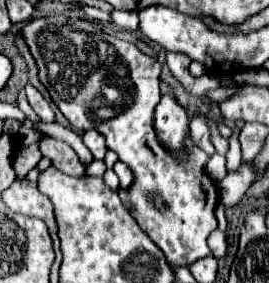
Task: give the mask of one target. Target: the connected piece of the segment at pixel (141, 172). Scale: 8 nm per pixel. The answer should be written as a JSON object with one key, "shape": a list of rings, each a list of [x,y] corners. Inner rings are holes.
{"shape":[[[41,16],[31,20],[27,26],[23,26],[21,34],[29,44],[33,58],[37,60],[39,78],[49,90],[51,100],[57,104],[61,114],[71,122],[71,126],[77,132],[85,132],[89,128],[95,128],[97,132],[101,132],[107,140],[107,148],[113,150],[119,156],[119,160],[131,168],[133,182],[127,188],[127,200],[131,203],[130,214],[141,226],[141,230],[163,250],[169,264],[191,266],[193,262],[209,256],[207,236],[217,228],[215,208],[219,204],[219,192],[217,192],[217,184],[205,172],[209,156],[193,144],[189,133],[185,139],[185,146],[187,146],[185,156],[167,154],[167,150],[157,142],[157,136],[153,132],[153,108],[161,98],[161,92],[159,92],[161,64],[155,58],[143,54],[135,44],[109,36],[101,28],[79,18]],[[151,192],[159,192],[163,196],[163,200],[167,202],[167,212],[157,212],[149,204],[147,194]]]}

